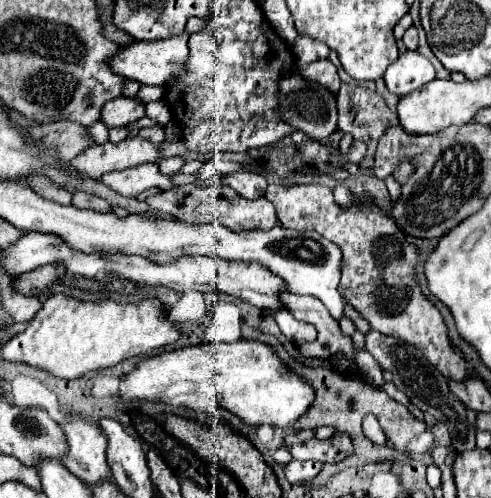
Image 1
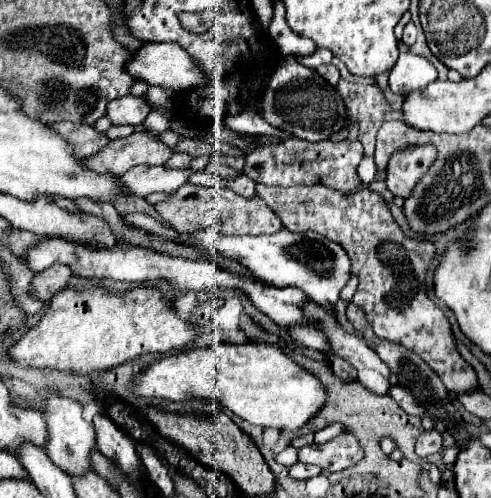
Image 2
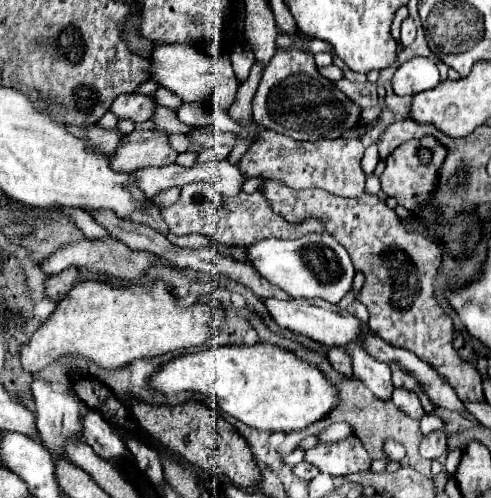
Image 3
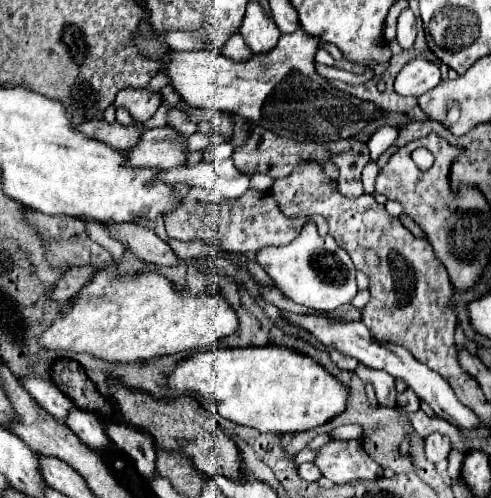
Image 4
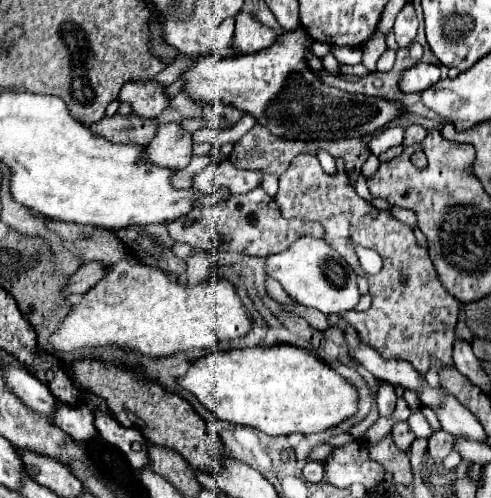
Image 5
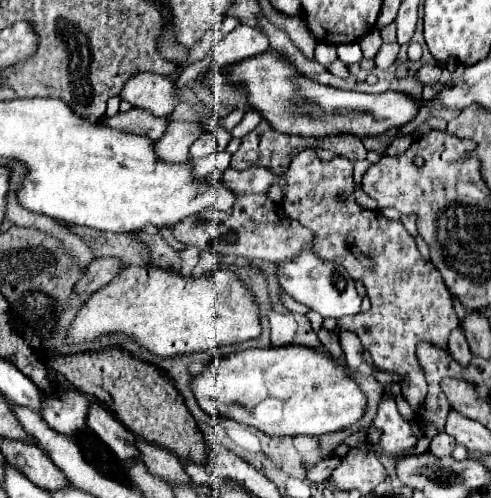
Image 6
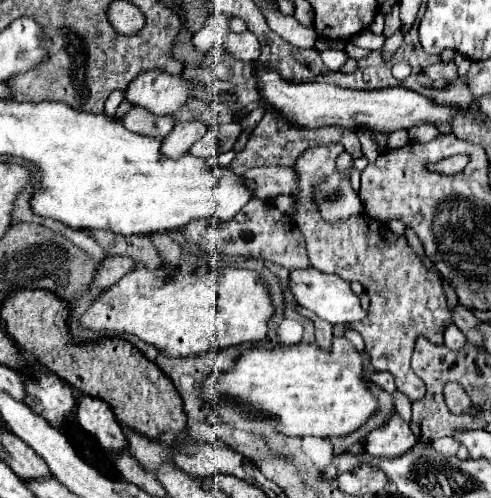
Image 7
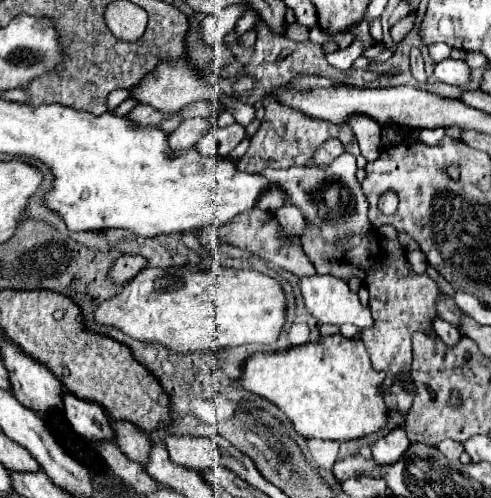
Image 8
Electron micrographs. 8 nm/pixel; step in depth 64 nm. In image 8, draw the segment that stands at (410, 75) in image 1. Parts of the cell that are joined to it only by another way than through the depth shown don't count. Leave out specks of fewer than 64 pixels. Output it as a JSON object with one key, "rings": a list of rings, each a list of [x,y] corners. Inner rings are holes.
{"rings":[[[442,60],[435,65],[434,78],[452,86],[460,86],[460,88],[468,88],[470,86],[470,68],[466,62],[462,60]]]}

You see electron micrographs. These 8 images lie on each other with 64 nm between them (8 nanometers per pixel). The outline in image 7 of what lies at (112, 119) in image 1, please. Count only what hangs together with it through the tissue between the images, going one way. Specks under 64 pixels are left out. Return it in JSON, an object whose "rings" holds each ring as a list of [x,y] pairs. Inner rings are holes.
{"rings":[[[164,70],[142,72],[126,88],[126,100],[134,106],[144,106],[150,112],[174,114],[192,98],[194,84],[182,74],[168,74]]]}

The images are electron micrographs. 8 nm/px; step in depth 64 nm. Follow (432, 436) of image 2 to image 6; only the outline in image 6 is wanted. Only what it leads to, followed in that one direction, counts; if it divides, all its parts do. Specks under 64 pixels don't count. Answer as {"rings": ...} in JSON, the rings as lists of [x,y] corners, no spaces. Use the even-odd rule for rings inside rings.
{"rings":[[[436,434],[430,442],[430,452],[434,452],[436,456],[452,456],[456,448],[456,440],[452,440],[452,436],[448,434]]]}

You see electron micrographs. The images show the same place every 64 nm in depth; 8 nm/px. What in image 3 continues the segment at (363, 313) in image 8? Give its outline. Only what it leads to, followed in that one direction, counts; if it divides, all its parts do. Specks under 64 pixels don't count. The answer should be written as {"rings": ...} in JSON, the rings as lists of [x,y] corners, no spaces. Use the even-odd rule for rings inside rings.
{"rings":[[[308,232],[296,240],[276,240],[268,238],[256,242],[248,248],[248,254],[254,262],[254,268],[260,276],[264,276],[270,284],[282,288],[292,298],[320,298],[330,304],[338,304],[352,290],[354,282],[354,264],[348,252],[328,234]]]}

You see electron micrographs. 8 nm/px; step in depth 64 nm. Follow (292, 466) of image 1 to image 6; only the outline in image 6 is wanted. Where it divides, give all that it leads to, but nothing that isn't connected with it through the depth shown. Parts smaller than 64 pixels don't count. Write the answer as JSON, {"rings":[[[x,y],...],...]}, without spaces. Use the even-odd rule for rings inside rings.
{"rings":[[[332,456],[332,458],[320,460],[316,466],[312,466],[308,470],[308,480],[310,482],[326,482],[332,476],[334,468],[340,464],[340,460],[344,460],[344,458],[342,456]]]}

